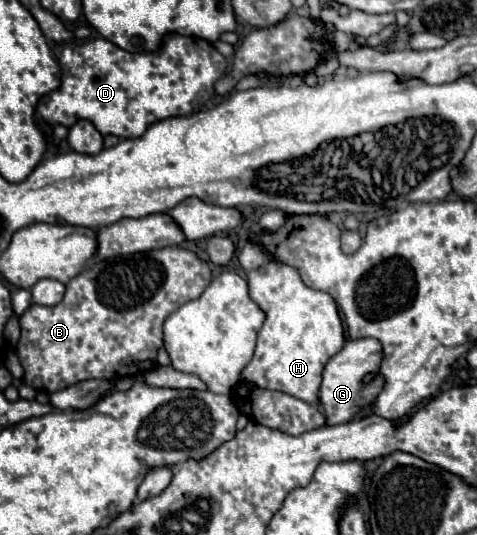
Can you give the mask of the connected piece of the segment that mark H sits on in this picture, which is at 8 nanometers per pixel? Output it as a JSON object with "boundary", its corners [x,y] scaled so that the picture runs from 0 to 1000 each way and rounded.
{"boundary":[[[579,486],[520,508],[520,550],[553,579],[558,598],[541,621],[532,665],[507,692],[507,710],[667,755],[675,688],[721,647],[704,564],[683,546],[646,538],[616,501]]]}

